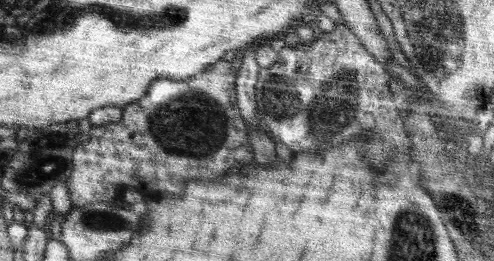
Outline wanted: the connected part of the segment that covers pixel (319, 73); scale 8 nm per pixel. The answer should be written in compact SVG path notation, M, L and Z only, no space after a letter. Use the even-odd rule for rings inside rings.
M344 24L316 35L314 43L298 45L296 49L284 46L278 53L278 61L262 68L257 78L255 98L265 131L292 151L324 153L345 144L354 135L372 133L376 137L368 143L368 157L382 171L390 149L411 142L392 100L391 75Z

